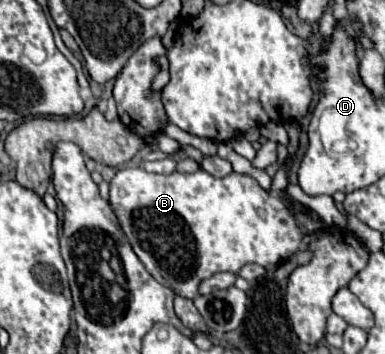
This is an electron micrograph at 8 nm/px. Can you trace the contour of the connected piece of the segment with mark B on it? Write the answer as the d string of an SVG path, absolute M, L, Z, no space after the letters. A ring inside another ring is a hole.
M126 167L120 169L110 181L110 205L134 253L144 263L148 273L158 283L170 287L176 295L188 299L198 297L198 283L212 273L238 273L246 263L274 269L290 255L300 251L302 245L302 233L284 203L276 195L266 193L258 181L248 175L230 173L216 179L202 169L196 173L174 171L170 175L158 175L148 173L142 167Z

